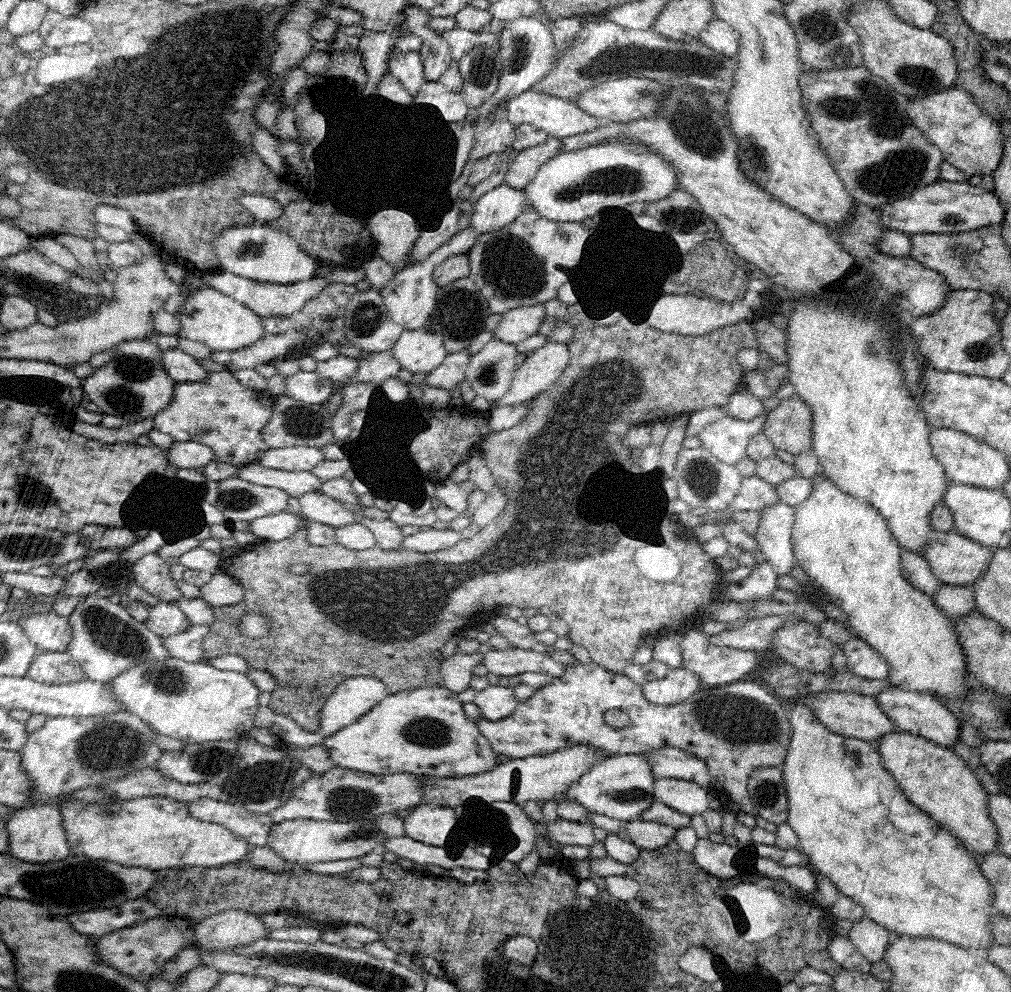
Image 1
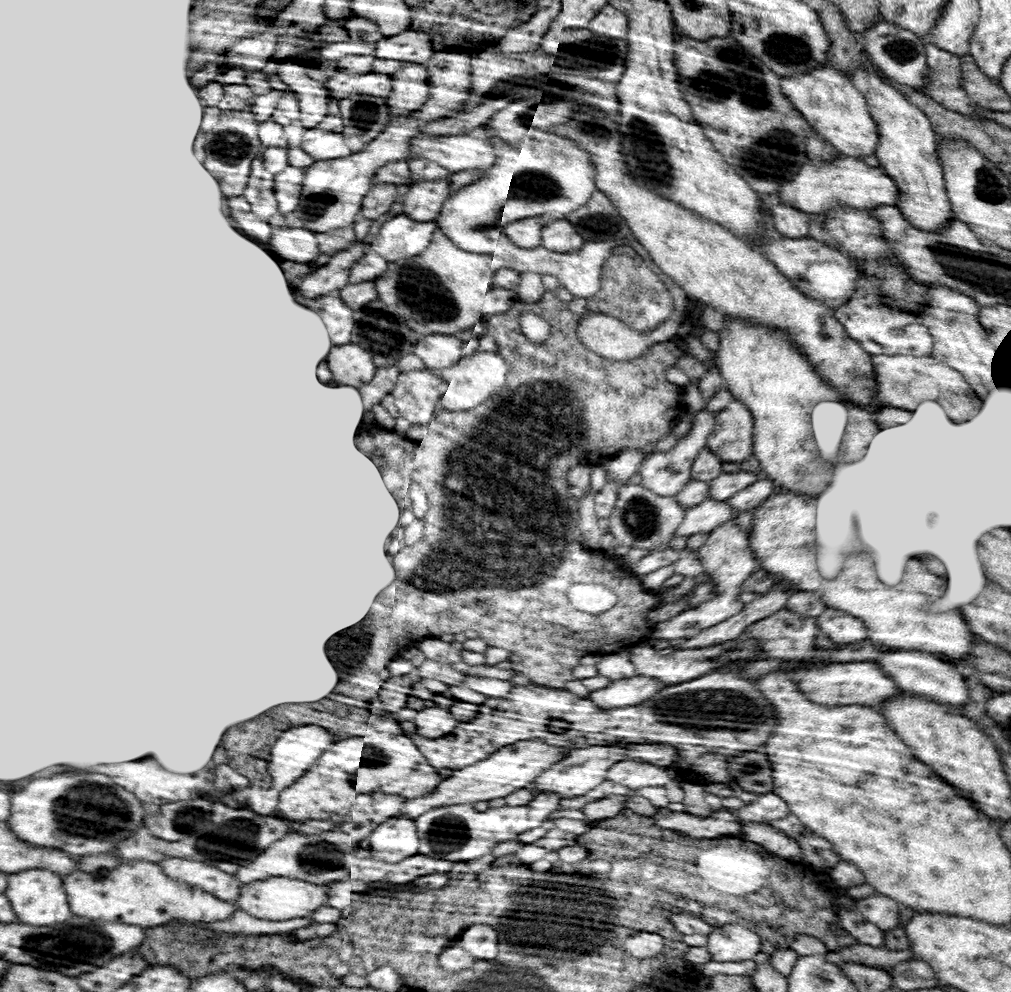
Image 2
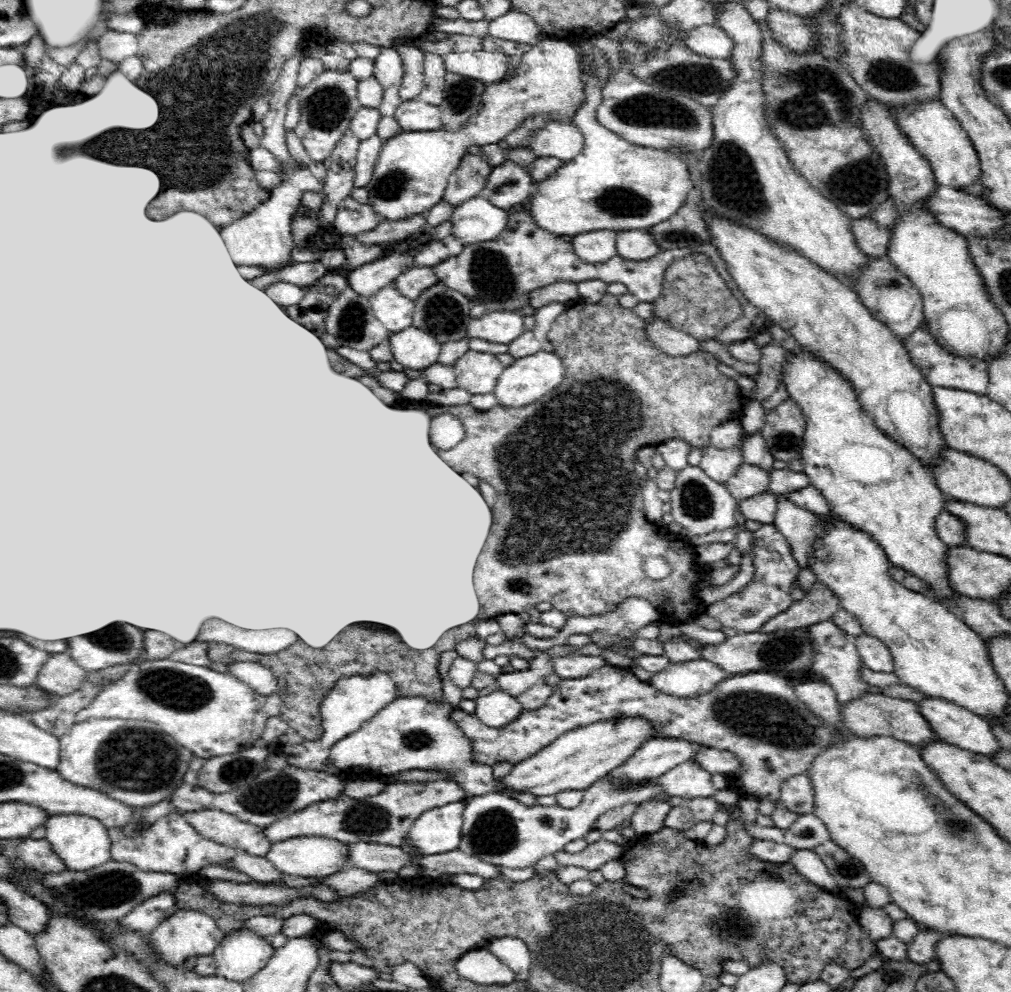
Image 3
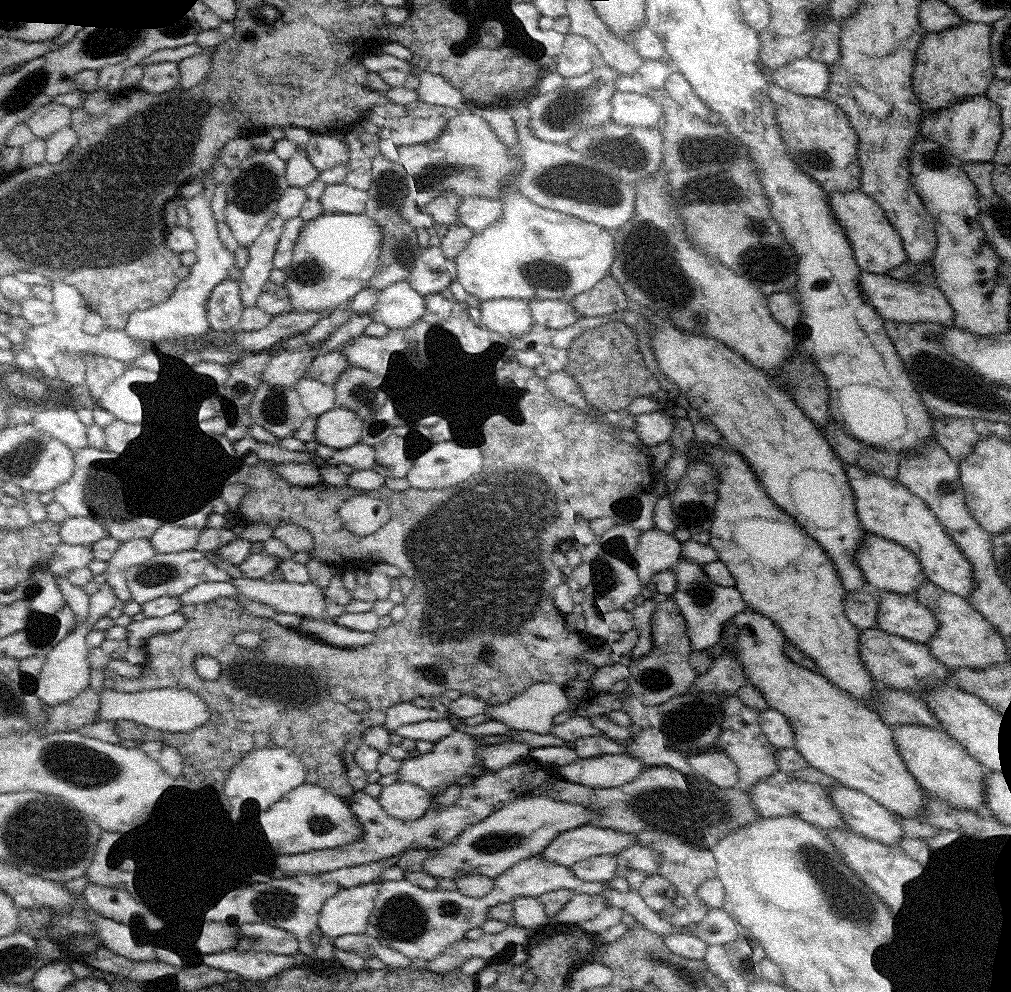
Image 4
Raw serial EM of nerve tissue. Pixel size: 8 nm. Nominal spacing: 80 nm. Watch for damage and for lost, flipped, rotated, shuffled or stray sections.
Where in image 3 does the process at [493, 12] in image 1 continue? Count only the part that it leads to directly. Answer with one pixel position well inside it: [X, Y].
[513, 26]

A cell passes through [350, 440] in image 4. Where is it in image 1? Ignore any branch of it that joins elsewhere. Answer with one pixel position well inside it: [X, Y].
[418, 351]

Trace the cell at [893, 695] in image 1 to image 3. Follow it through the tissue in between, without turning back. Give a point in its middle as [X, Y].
[953, 725]

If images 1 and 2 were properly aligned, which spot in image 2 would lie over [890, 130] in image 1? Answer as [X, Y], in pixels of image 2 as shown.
[762, 102]

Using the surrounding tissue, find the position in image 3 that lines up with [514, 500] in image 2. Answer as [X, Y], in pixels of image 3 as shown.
[580, 477]

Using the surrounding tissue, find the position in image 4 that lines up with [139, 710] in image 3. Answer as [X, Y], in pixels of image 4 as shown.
[47, 784]

